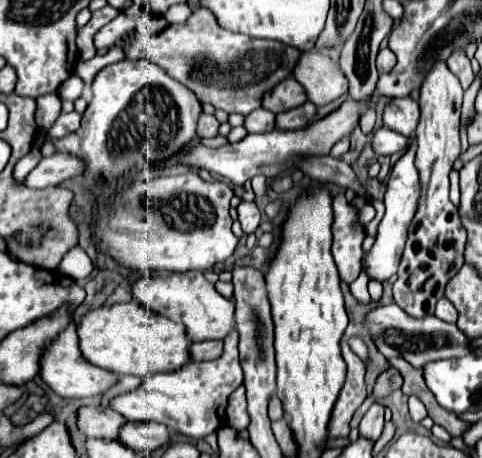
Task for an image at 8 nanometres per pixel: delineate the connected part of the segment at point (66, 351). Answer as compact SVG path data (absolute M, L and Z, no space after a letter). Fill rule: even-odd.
M75 324L67 326L63 330L63 334L59 334L59 338L55 342L51 342L51 346L47 348L43 360L41 360L41 372L43 380L63 398L85 398L85 396L99 396L103 392L107 392L111 386L117 384L119 376L111 374L109 370L103 370L99 366L91 366L81 350L79 350L79 338L75 332Z

